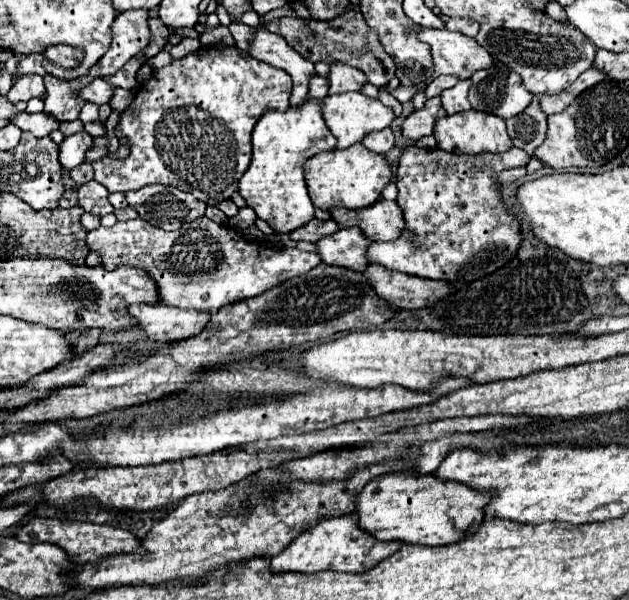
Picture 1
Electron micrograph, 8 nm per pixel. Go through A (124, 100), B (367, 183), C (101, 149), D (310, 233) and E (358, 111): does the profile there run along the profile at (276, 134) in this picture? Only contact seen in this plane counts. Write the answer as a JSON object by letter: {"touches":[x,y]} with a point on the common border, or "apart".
{"A":"apart","B":{"touches":[304,174]},"C":"apart","D":{"touches":[301,226]},"E":{"touches":[327,125]}}

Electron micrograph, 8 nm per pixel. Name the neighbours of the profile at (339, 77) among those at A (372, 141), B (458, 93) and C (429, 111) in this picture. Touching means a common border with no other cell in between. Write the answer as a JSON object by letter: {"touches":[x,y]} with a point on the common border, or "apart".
{"A":"apart","B":"apart","C":"apart"}

